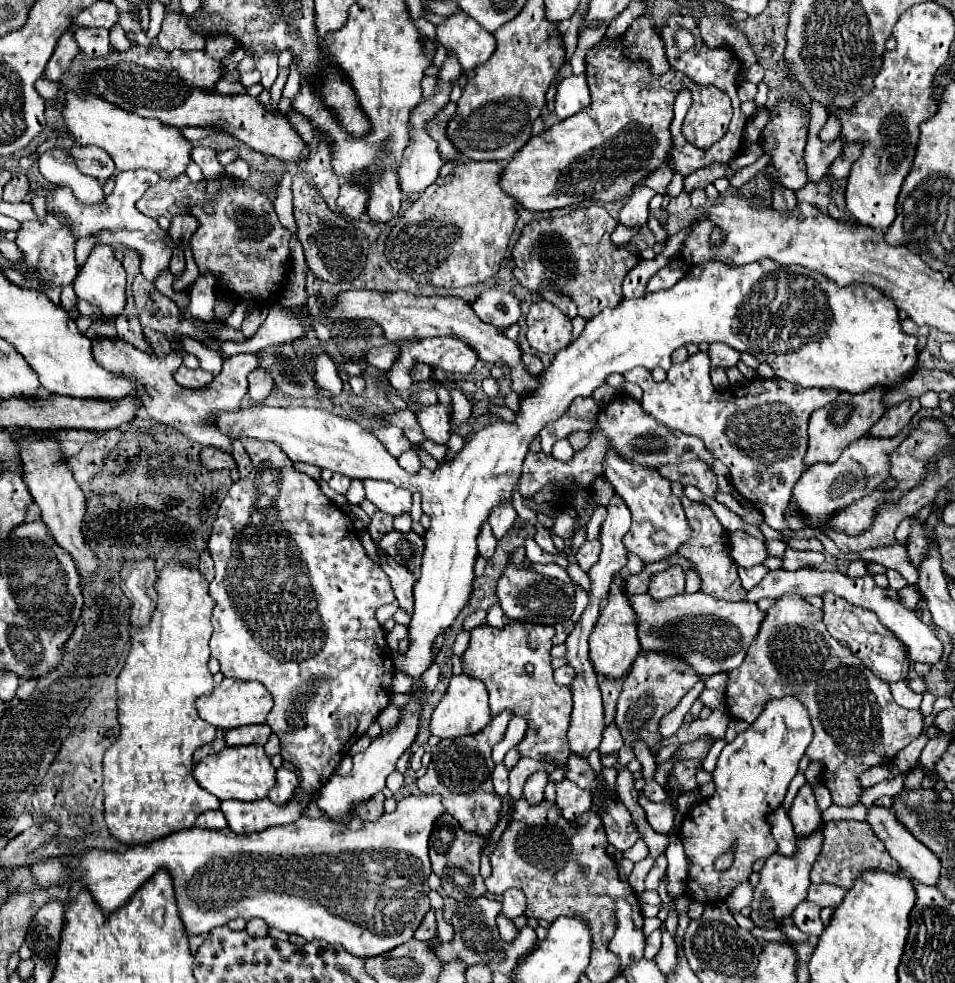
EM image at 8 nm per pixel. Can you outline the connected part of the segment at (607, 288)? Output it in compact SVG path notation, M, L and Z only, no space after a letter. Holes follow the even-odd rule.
M600 205L572 211L566 217L530 221L512 249L514 277L522 287L532 293L540 293L544 283L552 283L556 289L572 297L578 305L578 315L586 321L598 315L606 307L616 307L622 301L622 281L630 269L640 263L640 255L618 249L610 241L618 221L608 215ZM578 293L578 295L572 295Z

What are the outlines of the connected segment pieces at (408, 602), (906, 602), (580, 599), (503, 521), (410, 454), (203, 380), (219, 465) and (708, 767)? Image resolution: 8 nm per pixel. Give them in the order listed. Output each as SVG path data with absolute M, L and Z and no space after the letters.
M380 551L380 561L382 561L384 573L390 577L390 585L394 589L394 595L396 595L400 607L406 613L412 615L412 603L414 603L414 599L412 599L412 587L416 583L416 577L412 575L412 571L408 571L402 565L398 565L392 557L384 555L382 551Z
M906 585L904 589L900 589L898 591L898 595L900 595L900 599L902 599L902 605L906 607L906 609L916 609L916 605L918 605L918 593L916 593L916 587L912 587L912 585Z
M574 583L574 587L578 589L578 591L576 591L576 609L574 609L574 613L572 613L572 617L570 617L570 619L576 623L576 621L580 619L580 615L584 613L586 605L588 605L588 593L586 593L582 587L578 587L576 583Z
M506 503L504 507L496 507L496 511L492 511L492 515L488 517L488 523L492 525L496 539L506 535L512 529L514 521L516 521L516 511L510 503Z
M406 451L406 453L402 453L400 457L398 457L398 465L402 467L402 469L406 469L406 471L410 471L410 473L414 473L414 471L420 471L420 457L418 457L418 453L416 451Z
M180 367L180 369L174 373L174 379L176 379L182 387L186 387L186 389L204 389L204 387L208 387L208 385L212 383L214 377L212 377L210 373L206 373L206 371L202 371L202 369L192 371L192 369Z
M204 447L200 453L200 459L208 469L236 469L236 461L232 453L216 447Z
M718 739L710 749L707 757L702 763L702 767L706 772L712 773L716 767L717 759L727 743L724 739Z

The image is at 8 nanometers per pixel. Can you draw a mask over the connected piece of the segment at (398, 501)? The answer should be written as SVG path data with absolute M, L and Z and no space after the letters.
M364 479L362 483L364 483L366 499L372 501L380 511L384 511L388 515L402 515L404 511L410 511L410 507L412 507L410 491L400 489L388 481Z

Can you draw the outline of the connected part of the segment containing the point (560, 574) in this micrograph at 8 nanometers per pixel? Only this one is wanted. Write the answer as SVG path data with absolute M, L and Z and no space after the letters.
M532 563L530 565L530 569L532 571L536 571L536 573L542 573L542 575L548 575L548 577L556 577L556 579L562 579L562 581L568 581L568 583L572 583L572 579L568 577L568 573L562 569L562 567L558 567L558 565L540 565L540 563Z

